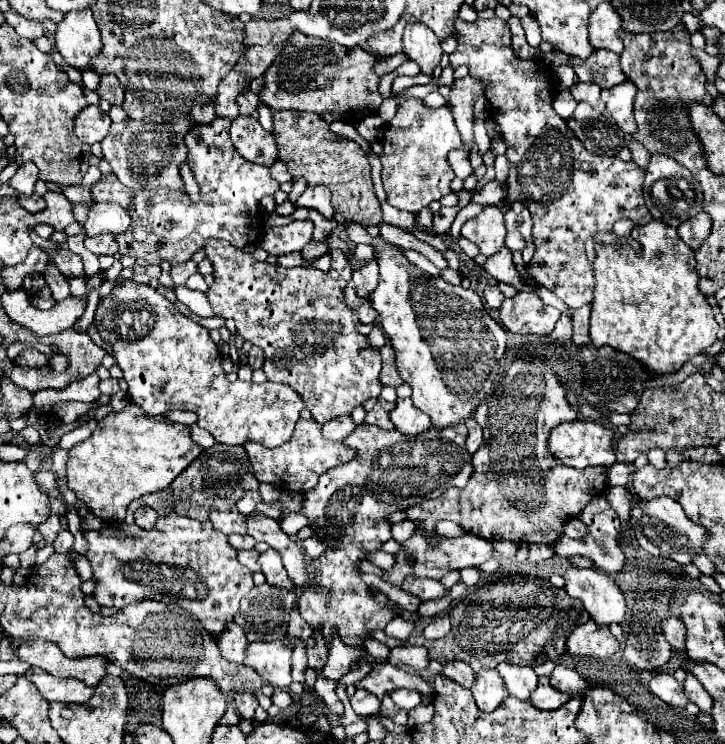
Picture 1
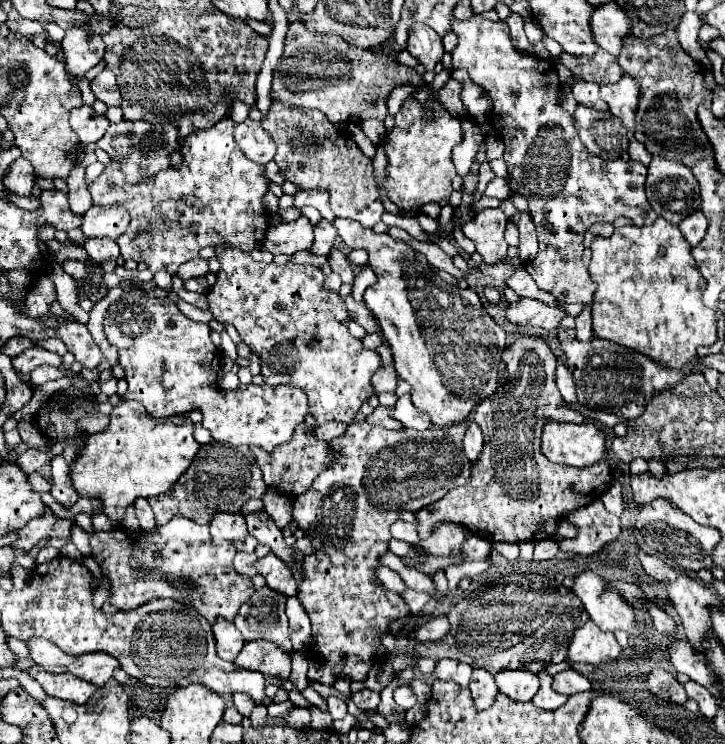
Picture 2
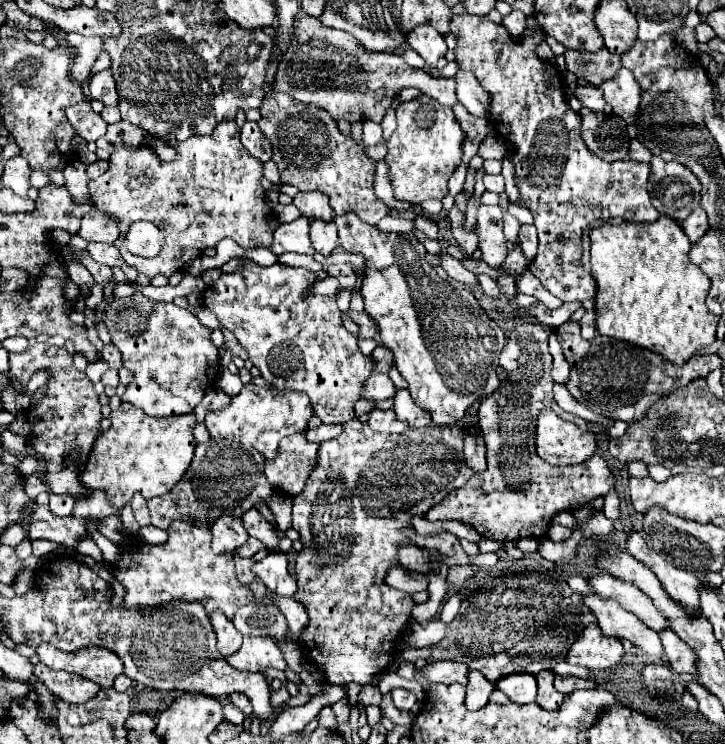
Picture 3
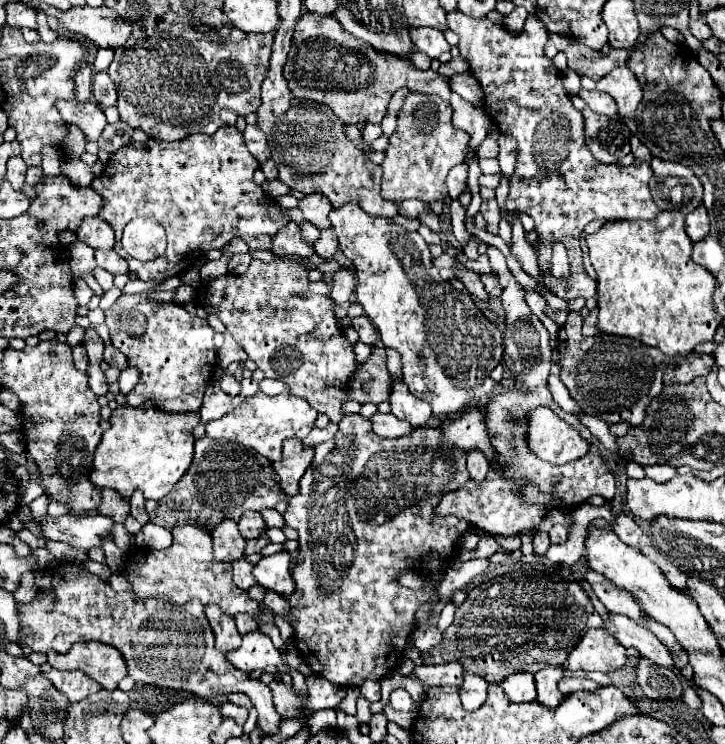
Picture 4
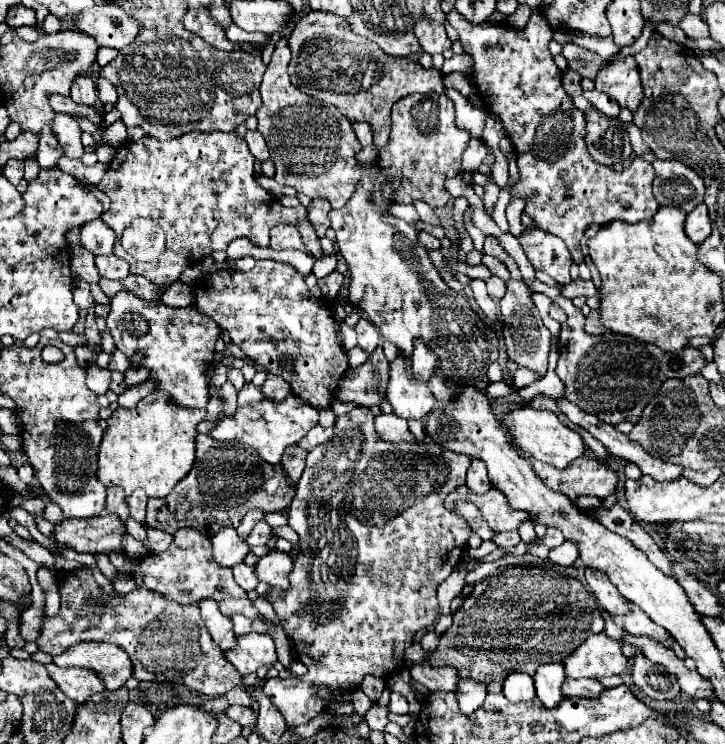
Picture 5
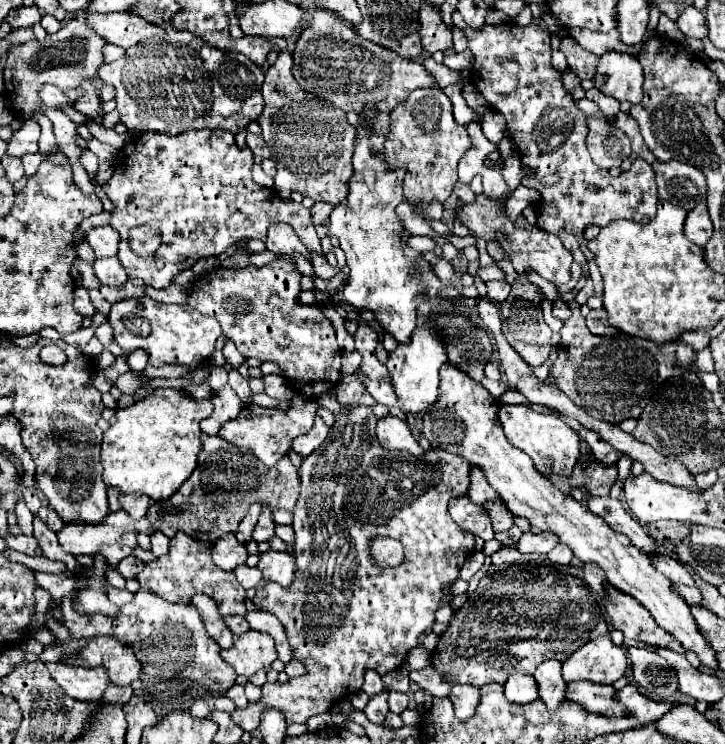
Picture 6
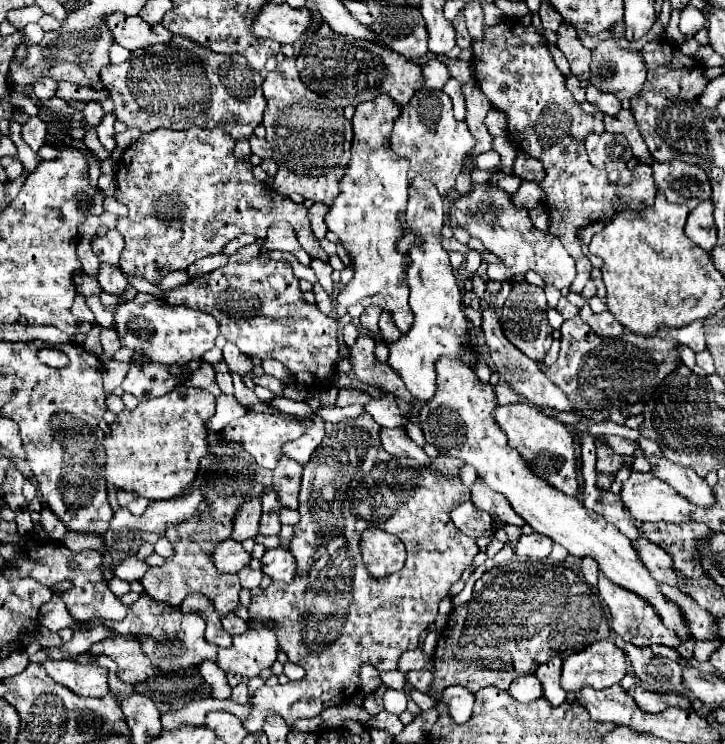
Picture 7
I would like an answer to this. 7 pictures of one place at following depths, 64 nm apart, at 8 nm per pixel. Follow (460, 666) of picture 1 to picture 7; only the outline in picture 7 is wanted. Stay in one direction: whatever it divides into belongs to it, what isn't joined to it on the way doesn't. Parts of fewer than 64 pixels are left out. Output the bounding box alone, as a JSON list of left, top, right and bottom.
[406,670,440,698]

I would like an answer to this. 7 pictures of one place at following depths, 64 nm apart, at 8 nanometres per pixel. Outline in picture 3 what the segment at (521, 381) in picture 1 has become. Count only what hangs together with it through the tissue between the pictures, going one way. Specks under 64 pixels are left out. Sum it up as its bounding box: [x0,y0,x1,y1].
[424,320,614,540]

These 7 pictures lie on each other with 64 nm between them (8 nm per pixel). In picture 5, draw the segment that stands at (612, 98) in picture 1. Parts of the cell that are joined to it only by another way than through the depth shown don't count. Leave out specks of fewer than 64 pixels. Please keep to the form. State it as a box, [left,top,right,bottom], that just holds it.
[596,58,644,112]

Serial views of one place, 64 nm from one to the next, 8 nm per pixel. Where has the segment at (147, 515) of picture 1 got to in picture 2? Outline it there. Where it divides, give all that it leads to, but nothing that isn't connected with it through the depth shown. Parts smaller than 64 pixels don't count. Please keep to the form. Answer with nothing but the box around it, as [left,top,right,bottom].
[134,498,156,530]

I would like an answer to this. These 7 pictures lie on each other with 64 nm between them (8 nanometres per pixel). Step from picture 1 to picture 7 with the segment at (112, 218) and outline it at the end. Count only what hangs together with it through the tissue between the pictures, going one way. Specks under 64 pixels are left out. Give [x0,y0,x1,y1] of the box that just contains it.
[92,230,124,266]

